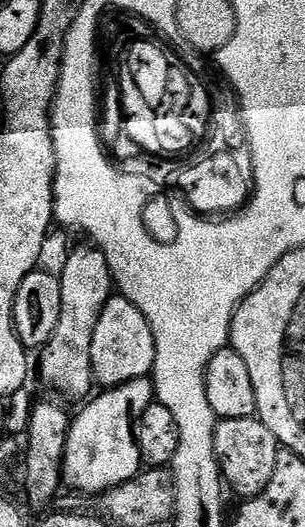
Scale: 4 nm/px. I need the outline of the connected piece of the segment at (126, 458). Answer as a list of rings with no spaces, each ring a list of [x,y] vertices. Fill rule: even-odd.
[[[149,376],[127,380],[122,386],[105,388],[100,392],[101,395],[98,393],[92,400],[86,401],[82,405],[86,406],[70,421],[65,459],[61,465],[64,485],[90,496],[115,488],[141,473],[143,463],[133,435],[133,423],[143,408],[155,400],[153,379]]]

